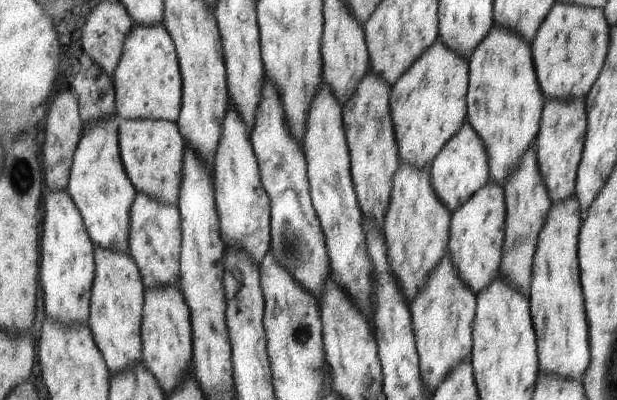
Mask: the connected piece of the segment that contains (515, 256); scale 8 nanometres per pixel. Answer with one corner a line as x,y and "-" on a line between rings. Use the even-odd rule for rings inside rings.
535,146
528,150
520,166
507,185
504,186
508,219
506,222
506,239
504,242
504,260
500,266
502,278
516,291
531,298
534,260
540,242
540,234
548,222
553,202
544,183
542,172
537,162

